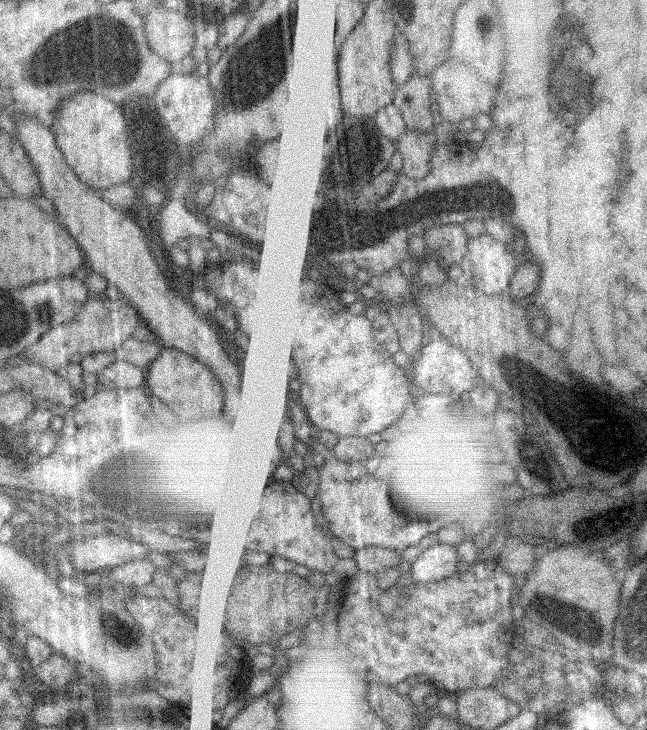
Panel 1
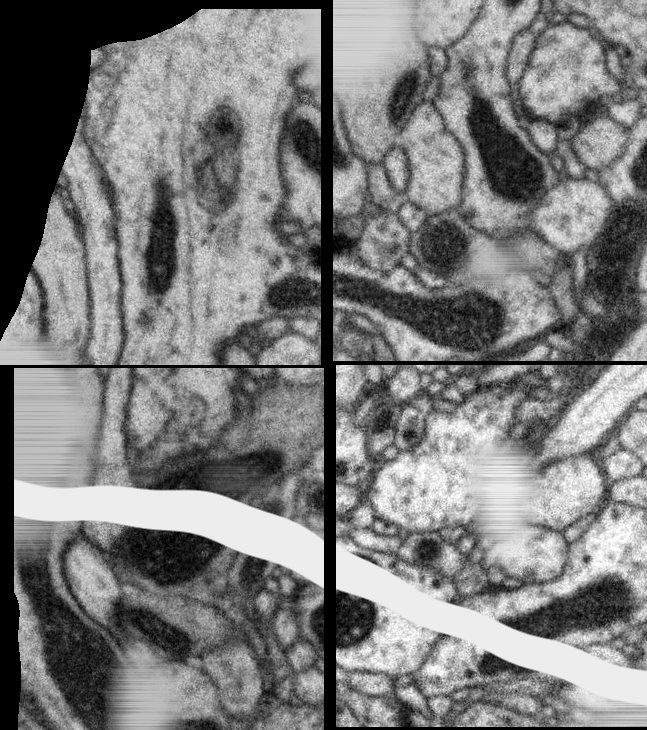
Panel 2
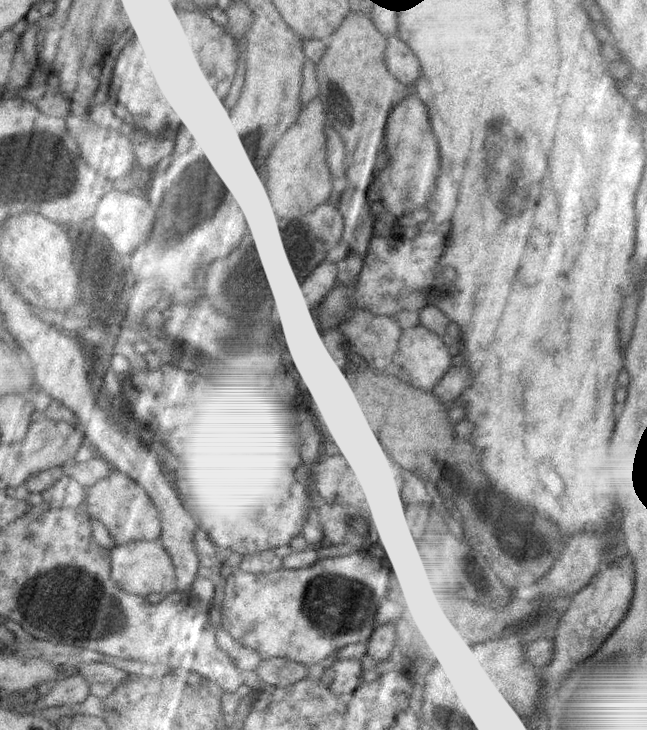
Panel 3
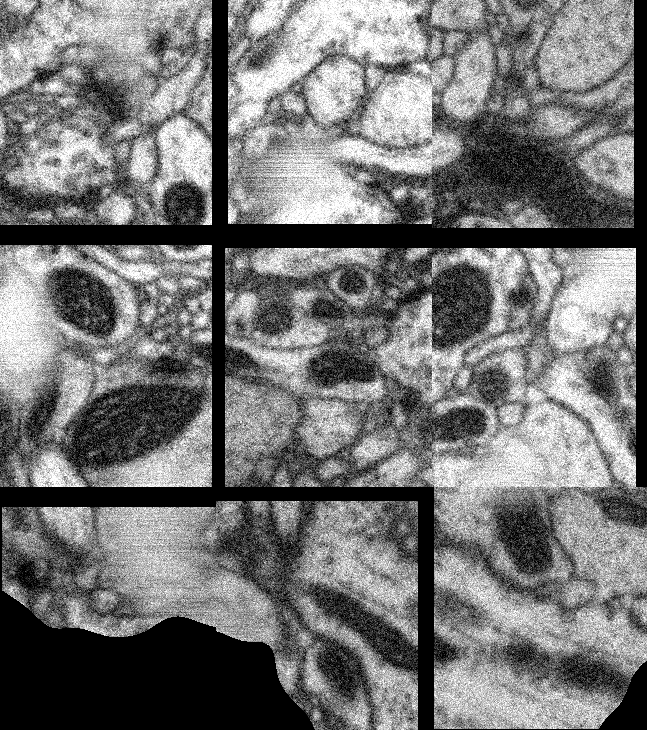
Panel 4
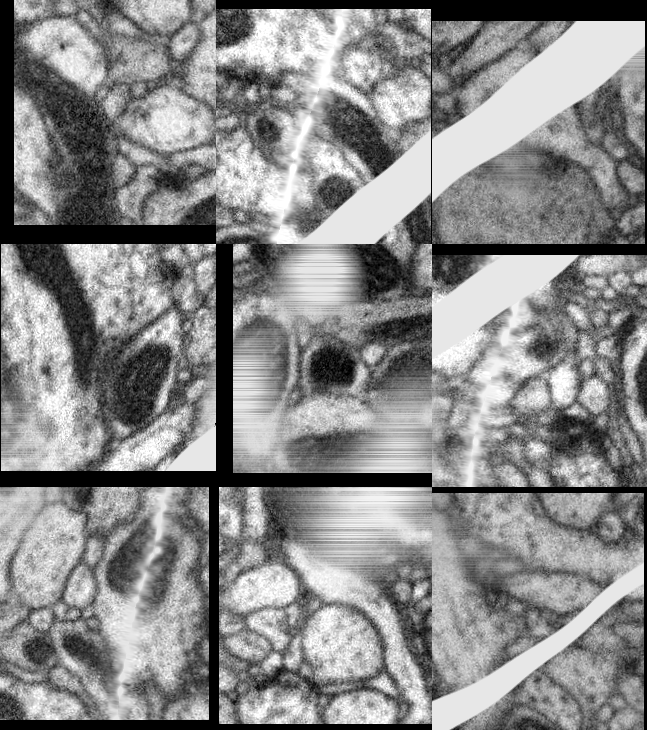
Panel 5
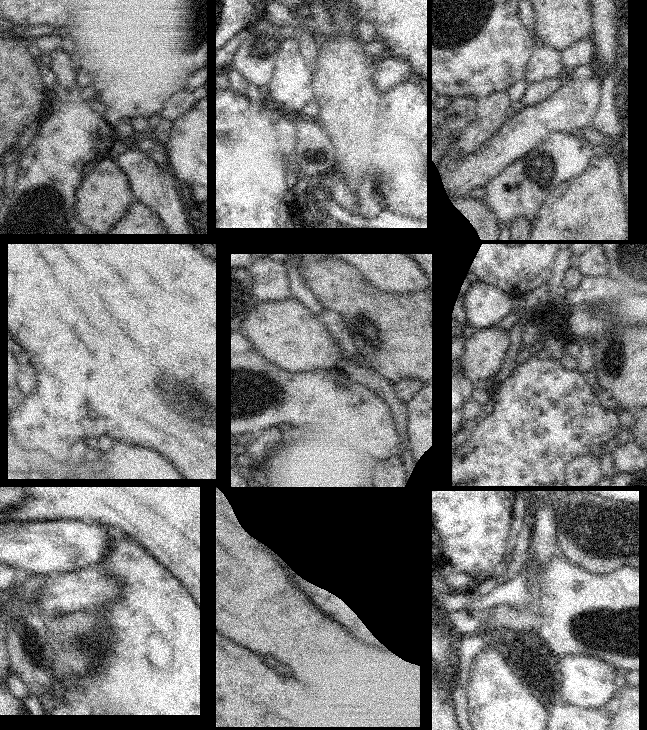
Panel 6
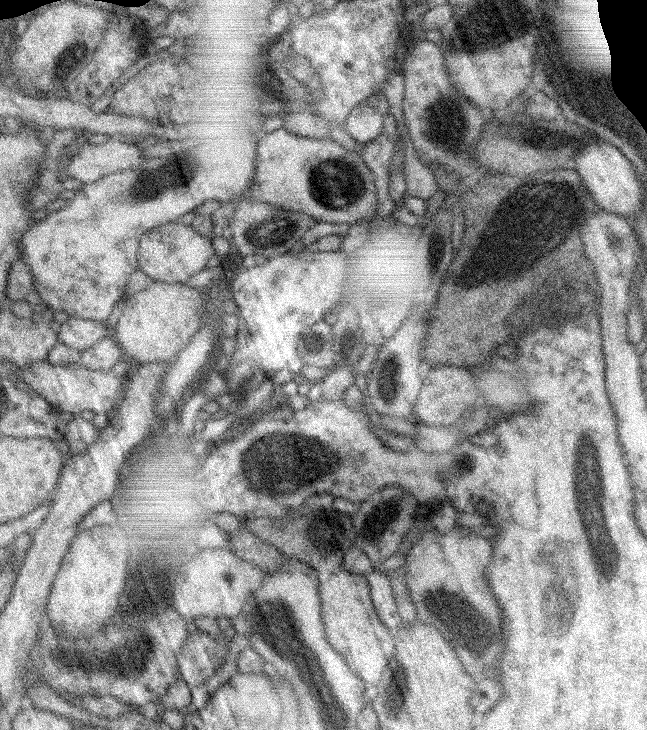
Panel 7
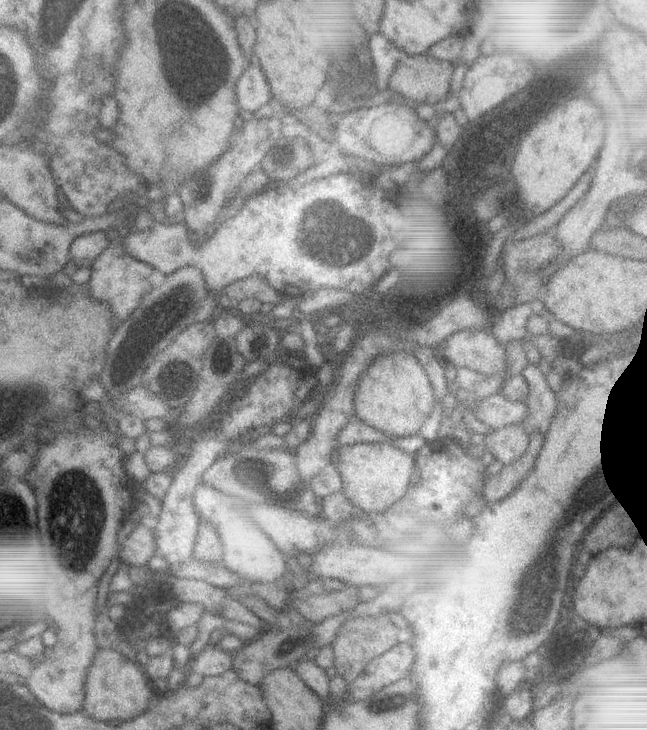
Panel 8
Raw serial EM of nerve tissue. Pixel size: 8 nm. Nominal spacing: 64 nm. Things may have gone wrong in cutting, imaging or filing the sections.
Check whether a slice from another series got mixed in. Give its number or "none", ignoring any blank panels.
none

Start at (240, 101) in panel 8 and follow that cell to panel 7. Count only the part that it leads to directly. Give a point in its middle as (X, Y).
(383, 602)

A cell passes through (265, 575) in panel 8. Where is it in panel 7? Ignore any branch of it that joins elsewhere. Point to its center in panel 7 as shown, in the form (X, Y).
(317, 176)

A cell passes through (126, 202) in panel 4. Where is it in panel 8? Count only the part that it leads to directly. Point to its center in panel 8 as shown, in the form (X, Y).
(138, 550)

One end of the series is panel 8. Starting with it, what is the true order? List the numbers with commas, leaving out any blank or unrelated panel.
8, 5, 4, 7, 2, 1, 3, 6

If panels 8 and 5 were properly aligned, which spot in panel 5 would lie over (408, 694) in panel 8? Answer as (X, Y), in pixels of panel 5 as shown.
(531, 727)

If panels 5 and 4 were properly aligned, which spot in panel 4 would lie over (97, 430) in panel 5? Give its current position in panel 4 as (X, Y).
(334, 616)

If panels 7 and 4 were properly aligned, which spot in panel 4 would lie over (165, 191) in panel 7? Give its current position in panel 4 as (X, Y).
(283, 57)

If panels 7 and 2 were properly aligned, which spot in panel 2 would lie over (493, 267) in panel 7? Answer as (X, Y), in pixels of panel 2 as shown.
(224, 471)

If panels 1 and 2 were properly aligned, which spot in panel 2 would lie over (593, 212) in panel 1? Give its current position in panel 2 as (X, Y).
(185, 295)

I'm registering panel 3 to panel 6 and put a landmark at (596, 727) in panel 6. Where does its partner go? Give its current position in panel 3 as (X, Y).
(84, 183)

